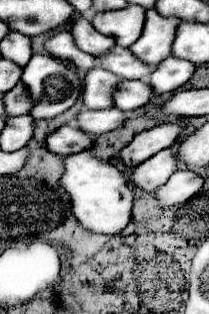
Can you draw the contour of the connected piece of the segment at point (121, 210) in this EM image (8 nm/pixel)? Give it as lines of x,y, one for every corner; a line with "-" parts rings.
79,152
65,156
65,172
59,186
71,198
71,212
81,228
95,234
119,234
131,220
133,190
127,186
127,178
115,164
95,158
91,152

